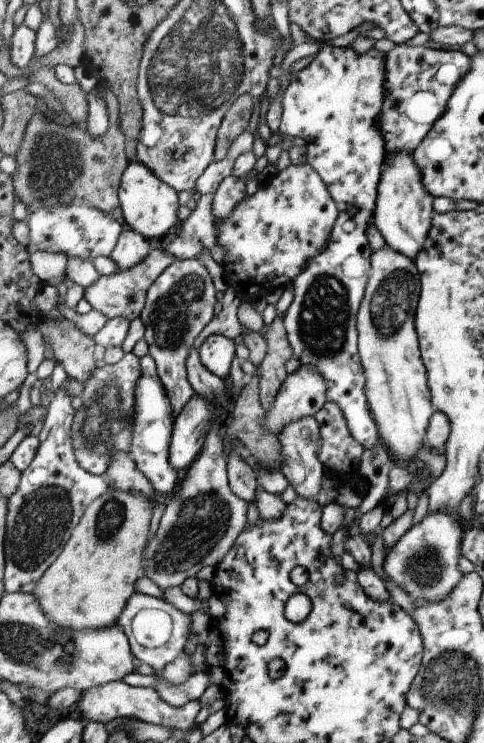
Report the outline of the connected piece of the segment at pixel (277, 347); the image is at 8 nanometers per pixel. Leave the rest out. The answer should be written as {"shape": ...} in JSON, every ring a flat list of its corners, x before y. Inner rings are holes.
{"shape":[[277,315,270,324,265,338,268,342,268,353,259,367,260,399,266,411,276,403,280,388,288,377,287,362,295,357,291,346,284,315]]}

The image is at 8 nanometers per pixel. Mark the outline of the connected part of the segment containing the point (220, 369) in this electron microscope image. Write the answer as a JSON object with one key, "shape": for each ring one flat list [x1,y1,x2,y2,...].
{"shape":[[209,335,200,346,200,357,203,364,215,376,228,381,231,364,235,360,235,342,222,335]]}

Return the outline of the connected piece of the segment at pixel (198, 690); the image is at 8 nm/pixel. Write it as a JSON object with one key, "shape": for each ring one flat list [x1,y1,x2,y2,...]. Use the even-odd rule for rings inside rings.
{"shape":[[196,674,194,677,194,681,190,684,181,684,180,686,170,684,169,681,165,679,158,678,155,675,157,680,162,683,157,692,161,695,161,698,167,702,167,704,171,704,175,708,184,707,188,702,197,701,198,698,203,696,203,692,209,688,211,685,212,678,209,676,205,677,199,674]]}

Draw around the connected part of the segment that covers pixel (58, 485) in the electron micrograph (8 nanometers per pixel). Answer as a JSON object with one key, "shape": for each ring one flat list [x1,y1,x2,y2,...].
{"shape":[[62,385,47,400,48,413,39,434,39,450,31,466,22,472,17,492,8,498,8,536,5,539,7,593,34,592,49,567,61,556,90,504,111,488,105,477,87,472,76,459,72,426,77,412,71,398]]}

